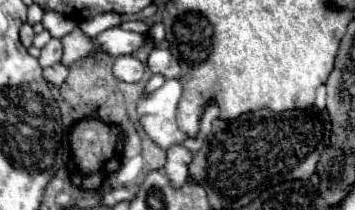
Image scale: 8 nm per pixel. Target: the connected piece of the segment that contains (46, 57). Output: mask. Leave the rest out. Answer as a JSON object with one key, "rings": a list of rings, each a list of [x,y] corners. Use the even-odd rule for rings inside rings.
{"rings":[[[52,38],[42,50],[40,50],[40,66],[54,66],[62,58],[62,44],[58,38]]]}

